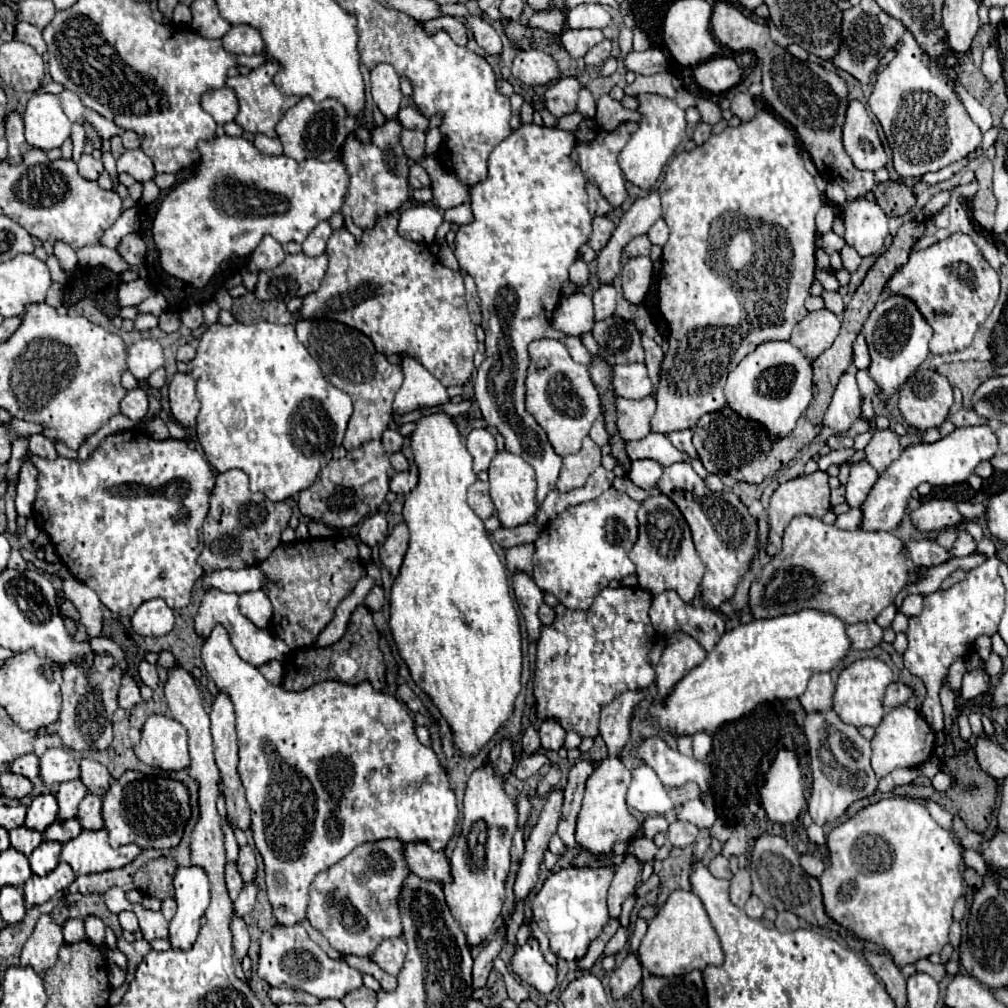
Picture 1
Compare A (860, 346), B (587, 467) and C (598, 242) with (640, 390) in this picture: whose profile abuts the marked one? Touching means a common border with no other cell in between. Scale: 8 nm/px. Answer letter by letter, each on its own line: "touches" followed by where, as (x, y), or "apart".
A: apart
B: apart
C: apart

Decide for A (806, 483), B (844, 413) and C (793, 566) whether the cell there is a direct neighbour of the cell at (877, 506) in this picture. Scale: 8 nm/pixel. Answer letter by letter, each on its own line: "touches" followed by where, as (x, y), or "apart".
A: apart
B: apart
C: touches (876, 530)

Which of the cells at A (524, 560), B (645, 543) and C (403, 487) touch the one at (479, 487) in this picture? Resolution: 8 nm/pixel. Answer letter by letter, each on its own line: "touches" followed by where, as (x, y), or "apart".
A: apart
B: apart
C: apart

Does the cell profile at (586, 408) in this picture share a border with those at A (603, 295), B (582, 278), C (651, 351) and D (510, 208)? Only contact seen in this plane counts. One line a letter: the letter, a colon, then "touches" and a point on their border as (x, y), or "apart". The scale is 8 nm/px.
A: apart
B: apart
C: apart
D: touches (525, 389)

